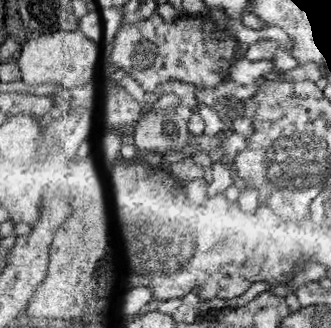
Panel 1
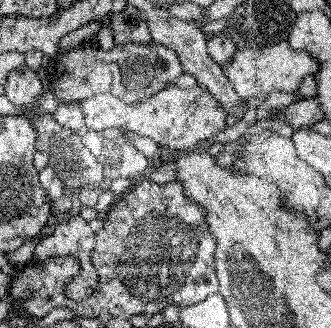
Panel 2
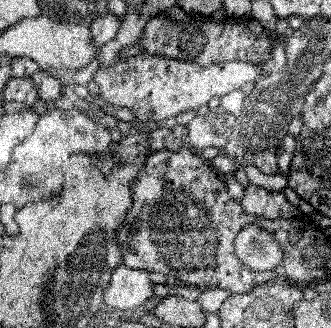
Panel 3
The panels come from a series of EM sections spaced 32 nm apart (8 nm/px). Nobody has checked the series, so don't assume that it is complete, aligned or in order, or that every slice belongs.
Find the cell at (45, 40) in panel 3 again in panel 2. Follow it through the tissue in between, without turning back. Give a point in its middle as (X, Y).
(259, 70)

